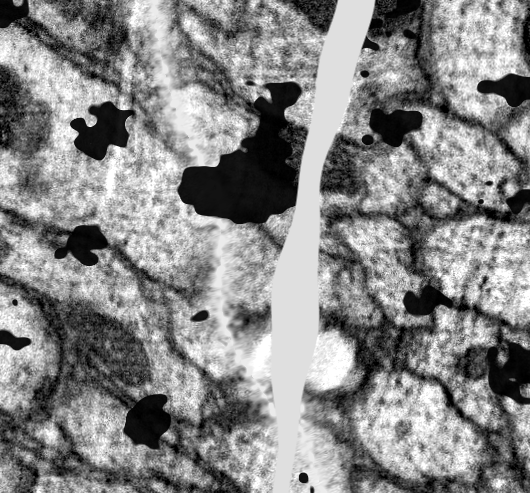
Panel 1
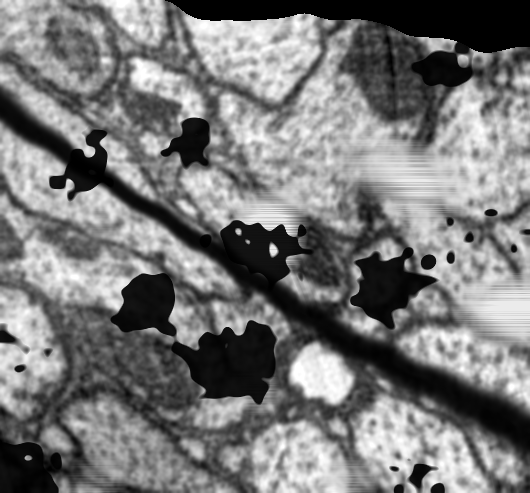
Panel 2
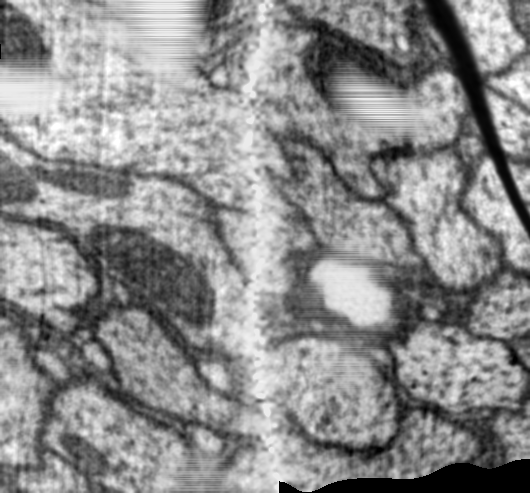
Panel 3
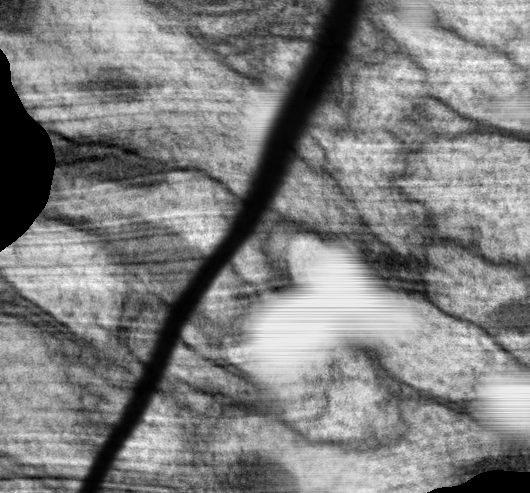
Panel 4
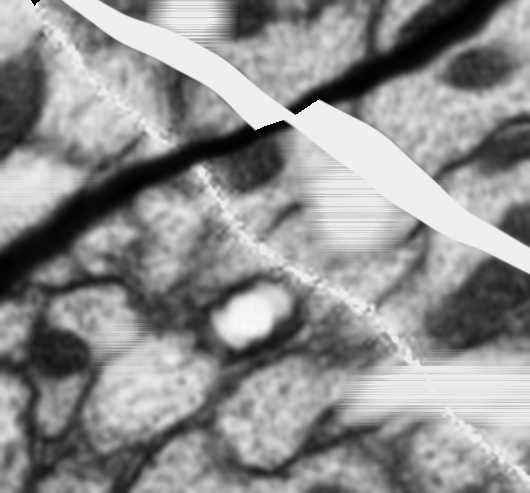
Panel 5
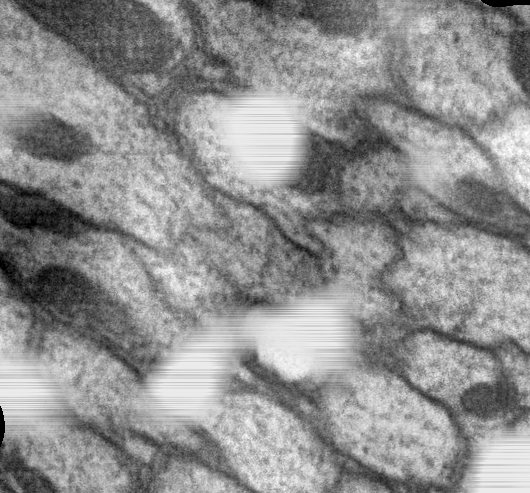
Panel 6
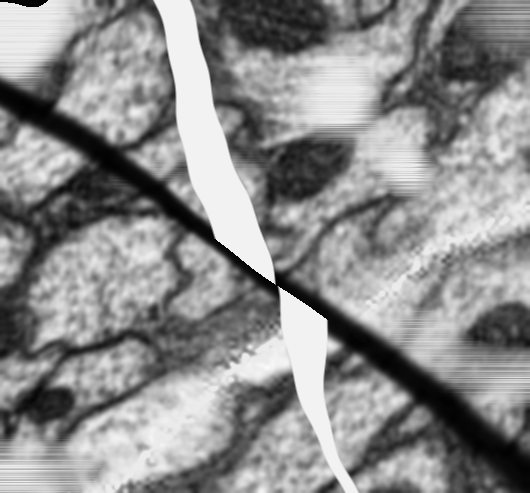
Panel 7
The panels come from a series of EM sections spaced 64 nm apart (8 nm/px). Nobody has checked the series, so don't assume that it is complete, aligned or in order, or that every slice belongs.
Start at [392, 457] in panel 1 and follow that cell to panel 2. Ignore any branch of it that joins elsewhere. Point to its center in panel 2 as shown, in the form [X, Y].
[415, 454]

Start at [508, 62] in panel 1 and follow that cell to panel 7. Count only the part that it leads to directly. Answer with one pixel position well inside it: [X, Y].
[117, 83]

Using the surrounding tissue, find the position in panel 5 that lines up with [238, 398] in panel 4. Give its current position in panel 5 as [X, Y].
[331, 439]

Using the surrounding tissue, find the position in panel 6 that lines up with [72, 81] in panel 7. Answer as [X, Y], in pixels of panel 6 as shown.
[499, 49]

